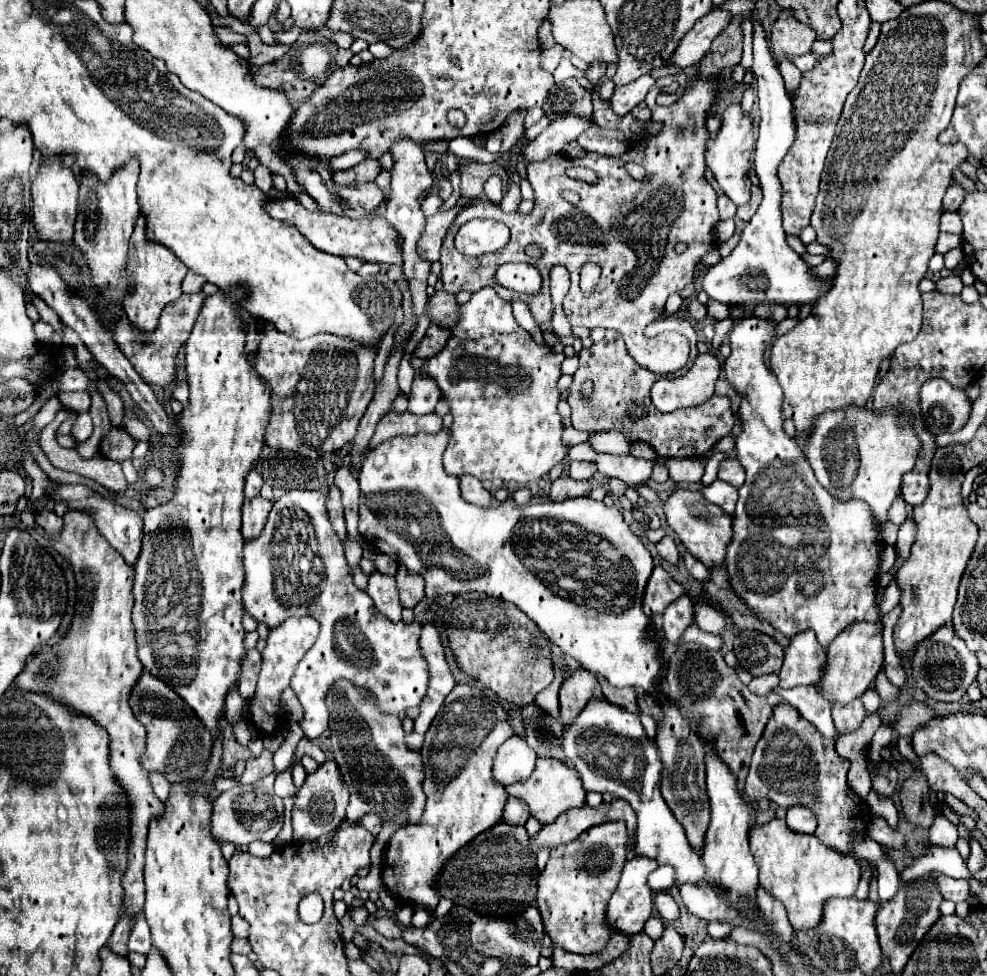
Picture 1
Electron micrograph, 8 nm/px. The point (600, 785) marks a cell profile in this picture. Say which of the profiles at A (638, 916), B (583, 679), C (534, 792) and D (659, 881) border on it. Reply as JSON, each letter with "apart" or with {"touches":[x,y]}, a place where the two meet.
{"A":{"touches":[647,856]},"B":{"touches":[583,709]},"C":{"touches":[578,776]},"D":{"touches":[673,869]}}

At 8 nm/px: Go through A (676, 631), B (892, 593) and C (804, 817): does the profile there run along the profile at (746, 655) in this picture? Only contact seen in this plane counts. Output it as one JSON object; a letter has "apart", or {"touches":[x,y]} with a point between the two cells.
{"A":"apart","B":"apart","C":"apart"}

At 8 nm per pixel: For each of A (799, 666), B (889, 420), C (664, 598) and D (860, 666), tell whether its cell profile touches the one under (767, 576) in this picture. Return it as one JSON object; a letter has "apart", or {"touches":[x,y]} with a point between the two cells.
{"A":{"touches":[815,635]},"B":{"touches":[834,497]},"C":"apart","D":{"touches":[849,626]}}

